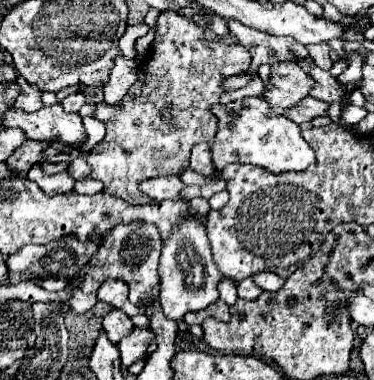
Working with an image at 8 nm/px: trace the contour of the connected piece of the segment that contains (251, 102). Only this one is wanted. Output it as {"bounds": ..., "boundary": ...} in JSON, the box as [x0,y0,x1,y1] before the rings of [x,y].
{"bounds":[212,96,316,174],"boundary":[[[262,96],[242,98],[226,106],[218,104],[214,108],[214,114],[218,116],[218,132],[212,144],[212,160],[218,170],[230,162],[246,162],[278,174],[288,170],[300,172],[316,164],[316,152],[302,138],[300,126],[286,116],[274,116],[270,112],[270,104]]]}

